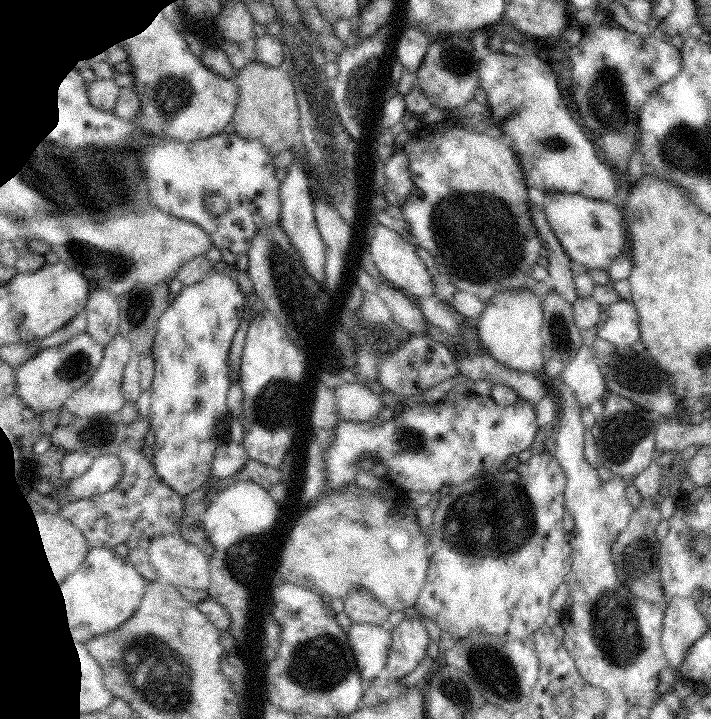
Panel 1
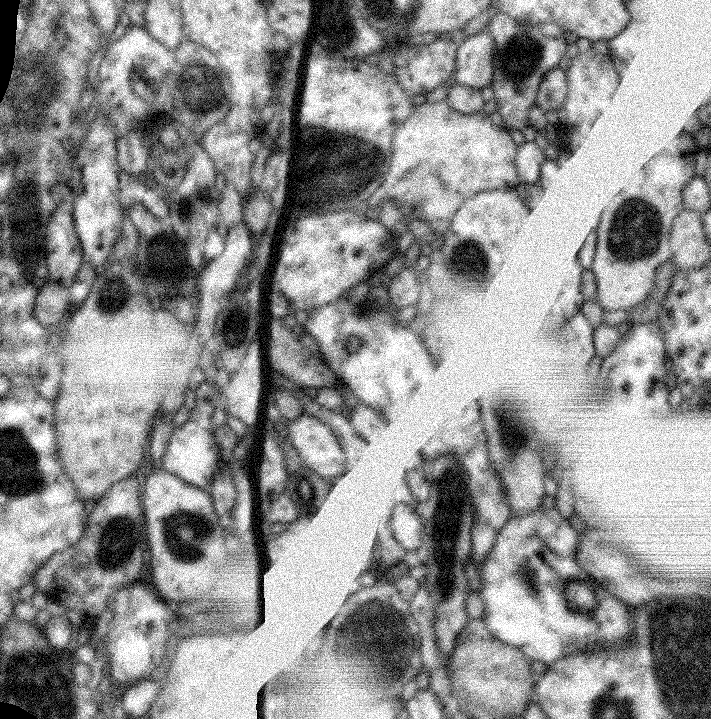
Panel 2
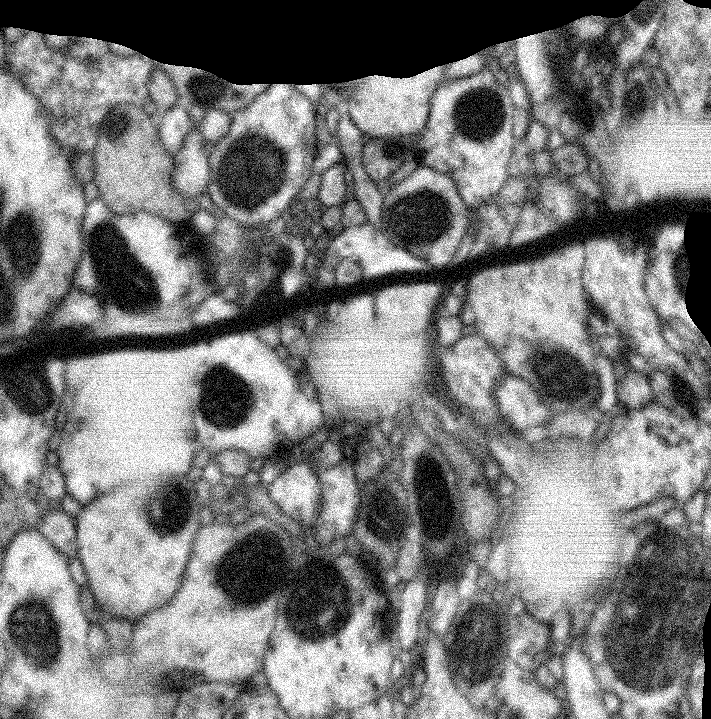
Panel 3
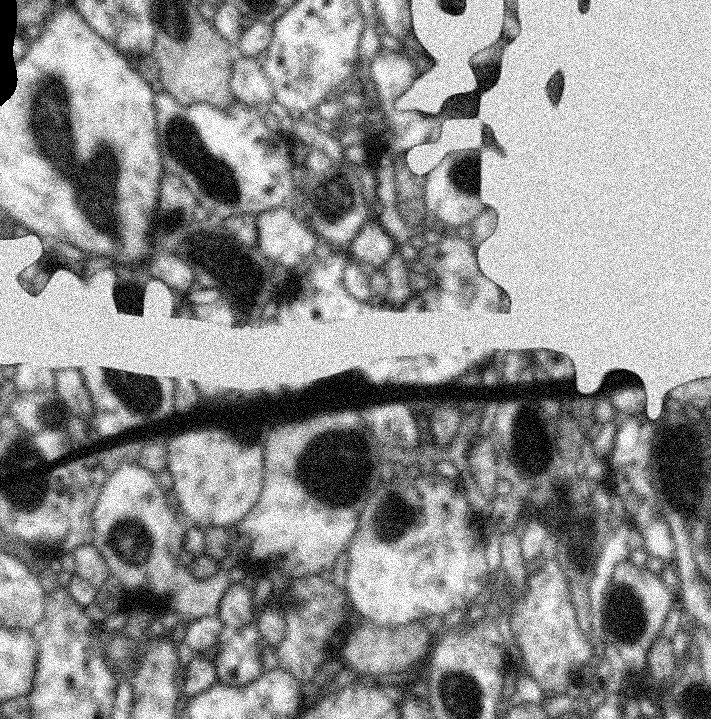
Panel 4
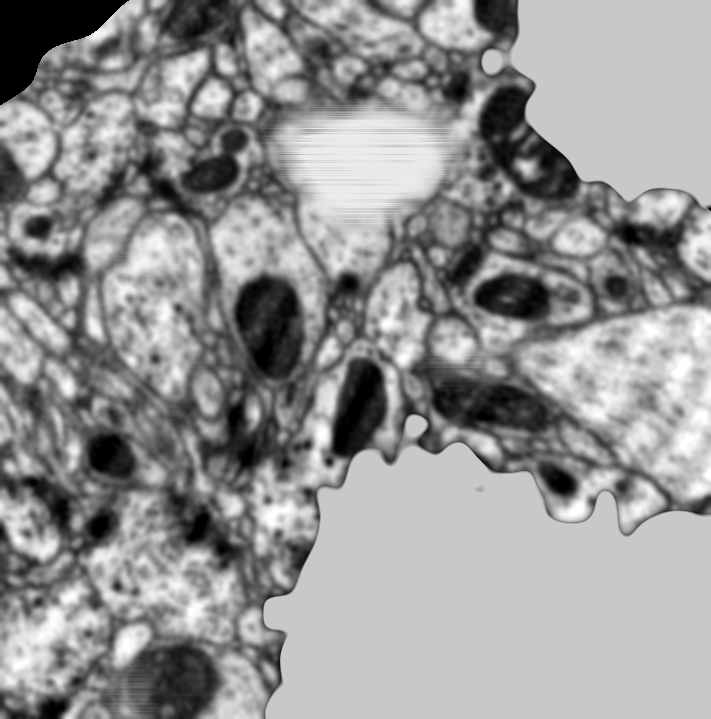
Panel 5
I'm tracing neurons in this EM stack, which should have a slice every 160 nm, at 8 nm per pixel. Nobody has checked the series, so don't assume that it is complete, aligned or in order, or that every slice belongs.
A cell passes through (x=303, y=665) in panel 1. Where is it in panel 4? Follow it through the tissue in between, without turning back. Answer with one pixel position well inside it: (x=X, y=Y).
(x=201, y=676)

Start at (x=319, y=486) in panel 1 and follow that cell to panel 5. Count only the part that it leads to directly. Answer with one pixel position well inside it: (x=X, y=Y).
(x=347, y=236)

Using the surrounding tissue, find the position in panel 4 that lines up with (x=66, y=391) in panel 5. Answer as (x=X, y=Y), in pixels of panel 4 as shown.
(x=540, y=549)

